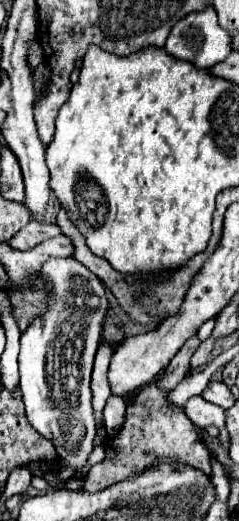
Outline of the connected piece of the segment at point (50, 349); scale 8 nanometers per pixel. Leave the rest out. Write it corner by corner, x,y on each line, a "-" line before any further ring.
72,256
50,258
40,272
50,280
54,300
50,302
50,312
42,320
34,320
20,338
20,392
32,428
54,444
60,464
74,468
74,474
78,474
88,462
96,436
90,410
90,374
108,300
104,284

